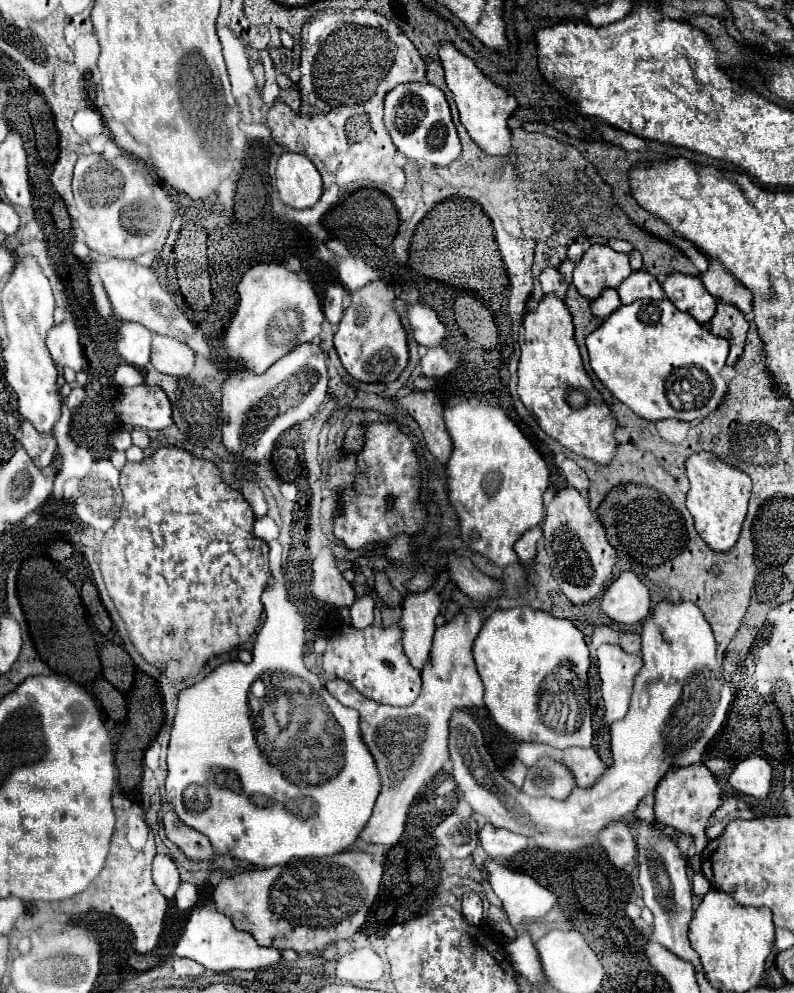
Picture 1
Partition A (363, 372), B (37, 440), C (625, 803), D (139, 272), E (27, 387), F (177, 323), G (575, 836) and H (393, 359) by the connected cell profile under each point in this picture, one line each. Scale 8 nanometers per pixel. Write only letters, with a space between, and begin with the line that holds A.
A H
B
C G
D F
E

